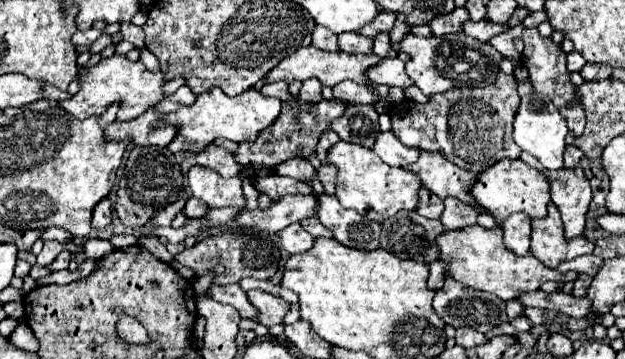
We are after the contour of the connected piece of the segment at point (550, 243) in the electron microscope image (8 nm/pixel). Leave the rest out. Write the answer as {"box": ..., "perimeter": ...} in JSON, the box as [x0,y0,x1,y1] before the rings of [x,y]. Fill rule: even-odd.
{"box":[530,202,594,268],"perimeter":[[[552,202],[548,204],[548,214],[544,218],[531,219],[531,224],[530,252],[548,268],[556,268],[562,260],[572,260],[594,250],[594,244],[582,236],[574,238],[572,242],[564,238],[560,214]]]}

